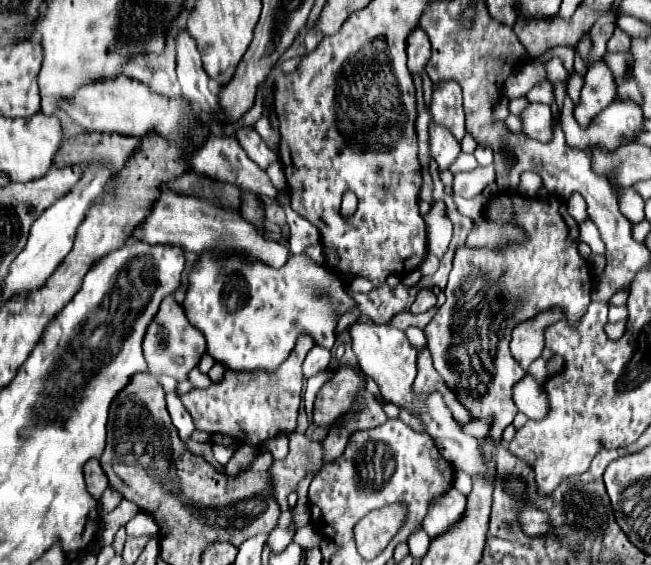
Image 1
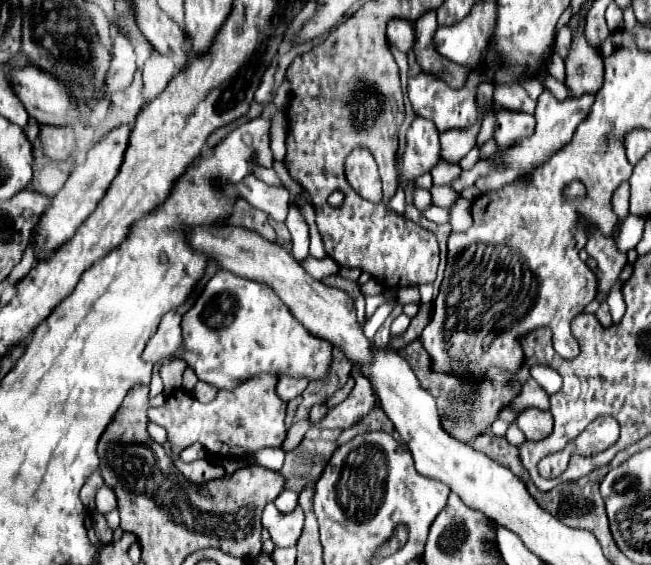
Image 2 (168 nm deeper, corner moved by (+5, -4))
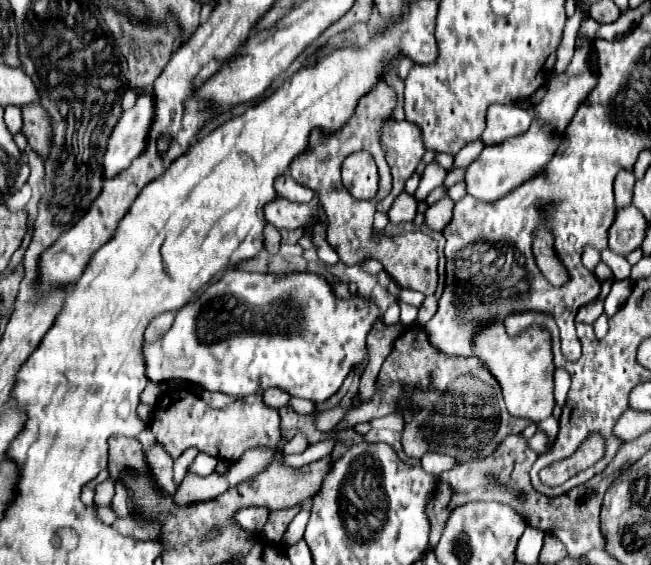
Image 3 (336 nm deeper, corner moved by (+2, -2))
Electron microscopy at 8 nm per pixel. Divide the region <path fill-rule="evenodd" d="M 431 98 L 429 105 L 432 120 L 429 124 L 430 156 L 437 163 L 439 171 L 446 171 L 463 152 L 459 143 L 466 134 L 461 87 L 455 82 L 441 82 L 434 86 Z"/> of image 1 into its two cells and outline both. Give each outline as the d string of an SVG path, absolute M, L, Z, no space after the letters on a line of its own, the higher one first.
M441 82L434 86L429 105L432 122L449 129L455 139L465 136L465 114L461 87L455 82Z
M434 122L429 124L430 156L438 165L439 171L446 171L454 160L462 154L462 148L449 129L444 129Z

